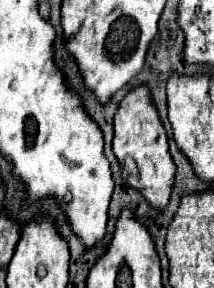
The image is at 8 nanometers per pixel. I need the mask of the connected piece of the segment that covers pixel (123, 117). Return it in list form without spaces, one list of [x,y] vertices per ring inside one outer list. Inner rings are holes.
[[[140,87],[130,91],[114,117],[114,141],[112,151],[116,159],[122,165],[122,179],[128,187],[140,191],[140,195],[146,199],[146,203],[156,209],[158,213],[164,213],[170,203],[170,195],[174,189],[174,177],[176,177],[176,165],[168,151],[168,137],[162,127],[162,121],[158,117],[156,107],[150,101],[148,89]]]

